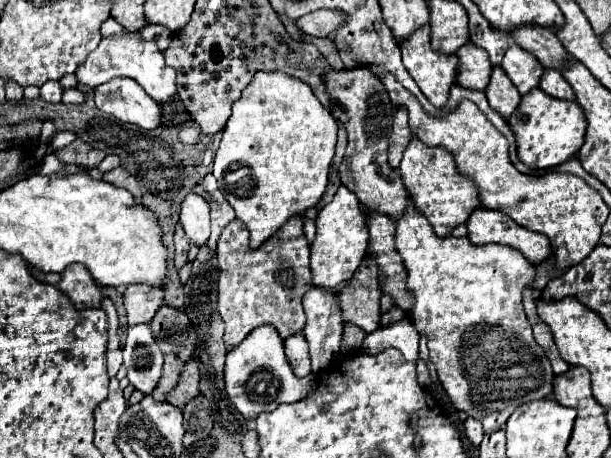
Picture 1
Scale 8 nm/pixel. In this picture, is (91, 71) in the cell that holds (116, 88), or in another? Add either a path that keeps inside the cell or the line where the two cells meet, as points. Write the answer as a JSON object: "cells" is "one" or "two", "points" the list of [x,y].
{"cells":"two","points":[[94,88],[117,77],[130,77],[147,92],[147,95],[153,101],[160,104]]}

